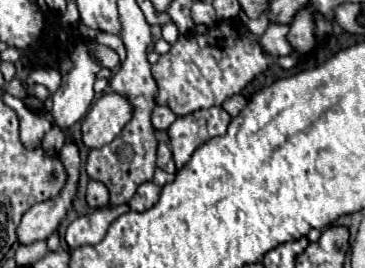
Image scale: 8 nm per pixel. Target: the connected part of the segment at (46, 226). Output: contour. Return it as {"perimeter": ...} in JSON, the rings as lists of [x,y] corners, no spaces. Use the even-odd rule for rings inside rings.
{"perimeter":[[[61,149],[59,153],[61,163],[67,171],[67,183],[61,189],[61,193],[49,201],[35,203],[21,219],[21,225],[17,229],[19,243],[35,243],[47,239],[59,223],[67,217],[67,211],[71,209],[71,203],[77,193],[79,185],[79,155],[71,155],[71,149]]]}

